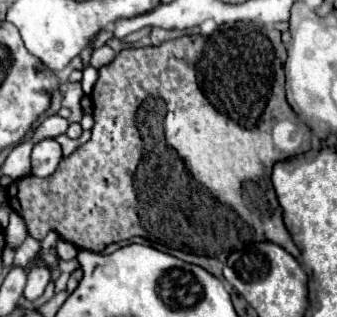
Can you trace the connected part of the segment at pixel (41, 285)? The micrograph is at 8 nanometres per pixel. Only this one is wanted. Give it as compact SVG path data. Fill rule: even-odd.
M31 267L29 273L27 273L27 285L25 285L25 291L23 291L25 299L35 301L37 297L41 297L47 283L49 283L47 267Z

